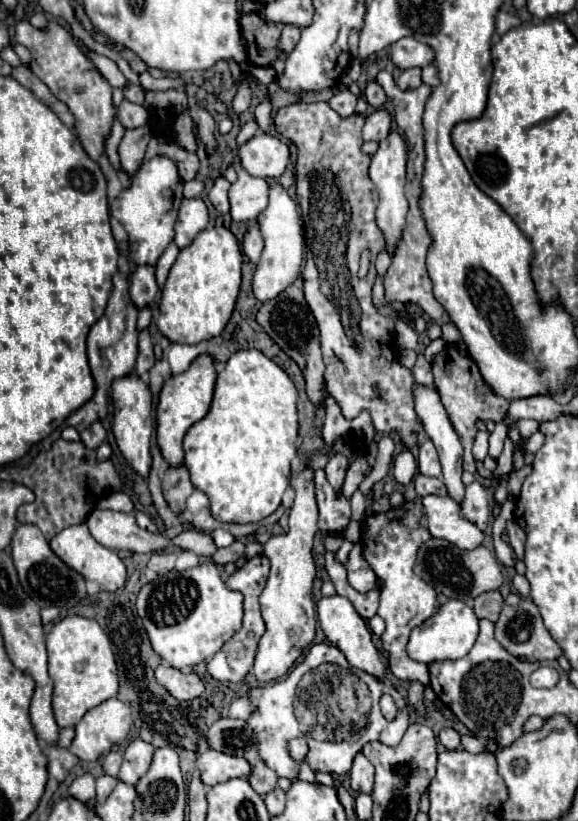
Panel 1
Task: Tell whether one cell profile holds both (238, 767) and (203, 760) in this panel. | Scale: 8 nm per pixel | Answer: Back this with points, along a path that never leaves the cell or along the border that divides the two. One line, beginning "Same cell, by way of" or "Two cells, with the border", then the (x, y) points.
Same cell, by way of (221, 762)

